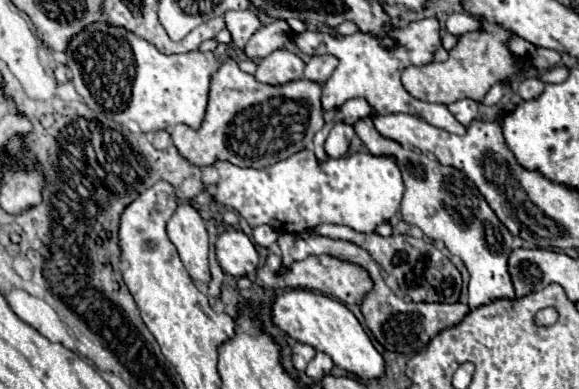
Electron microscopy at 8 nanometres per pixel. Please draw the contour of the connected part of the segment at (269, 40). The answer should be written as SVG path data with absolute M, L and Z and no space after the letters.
M274 20L268 26L262 26L246 44L244 52L248 58L264 58L270 52L282 48L292 38L292 28L284 20Z

